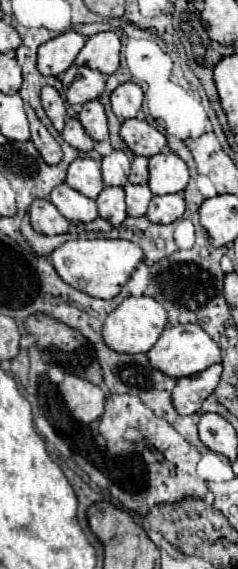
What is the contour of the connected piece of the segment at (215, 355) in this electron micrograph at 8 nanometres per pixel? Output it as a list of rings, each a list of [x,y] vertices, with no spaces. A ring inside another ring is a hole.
[[[176,324],[170,328],[166,326],[158,342],[146,352],[146,356],[156,370],[164,372],[170,378],[184,378],[190,374],[198,374],[208,366],[222,362],[218,346],[214,346],[214,340],[198,324]]]

